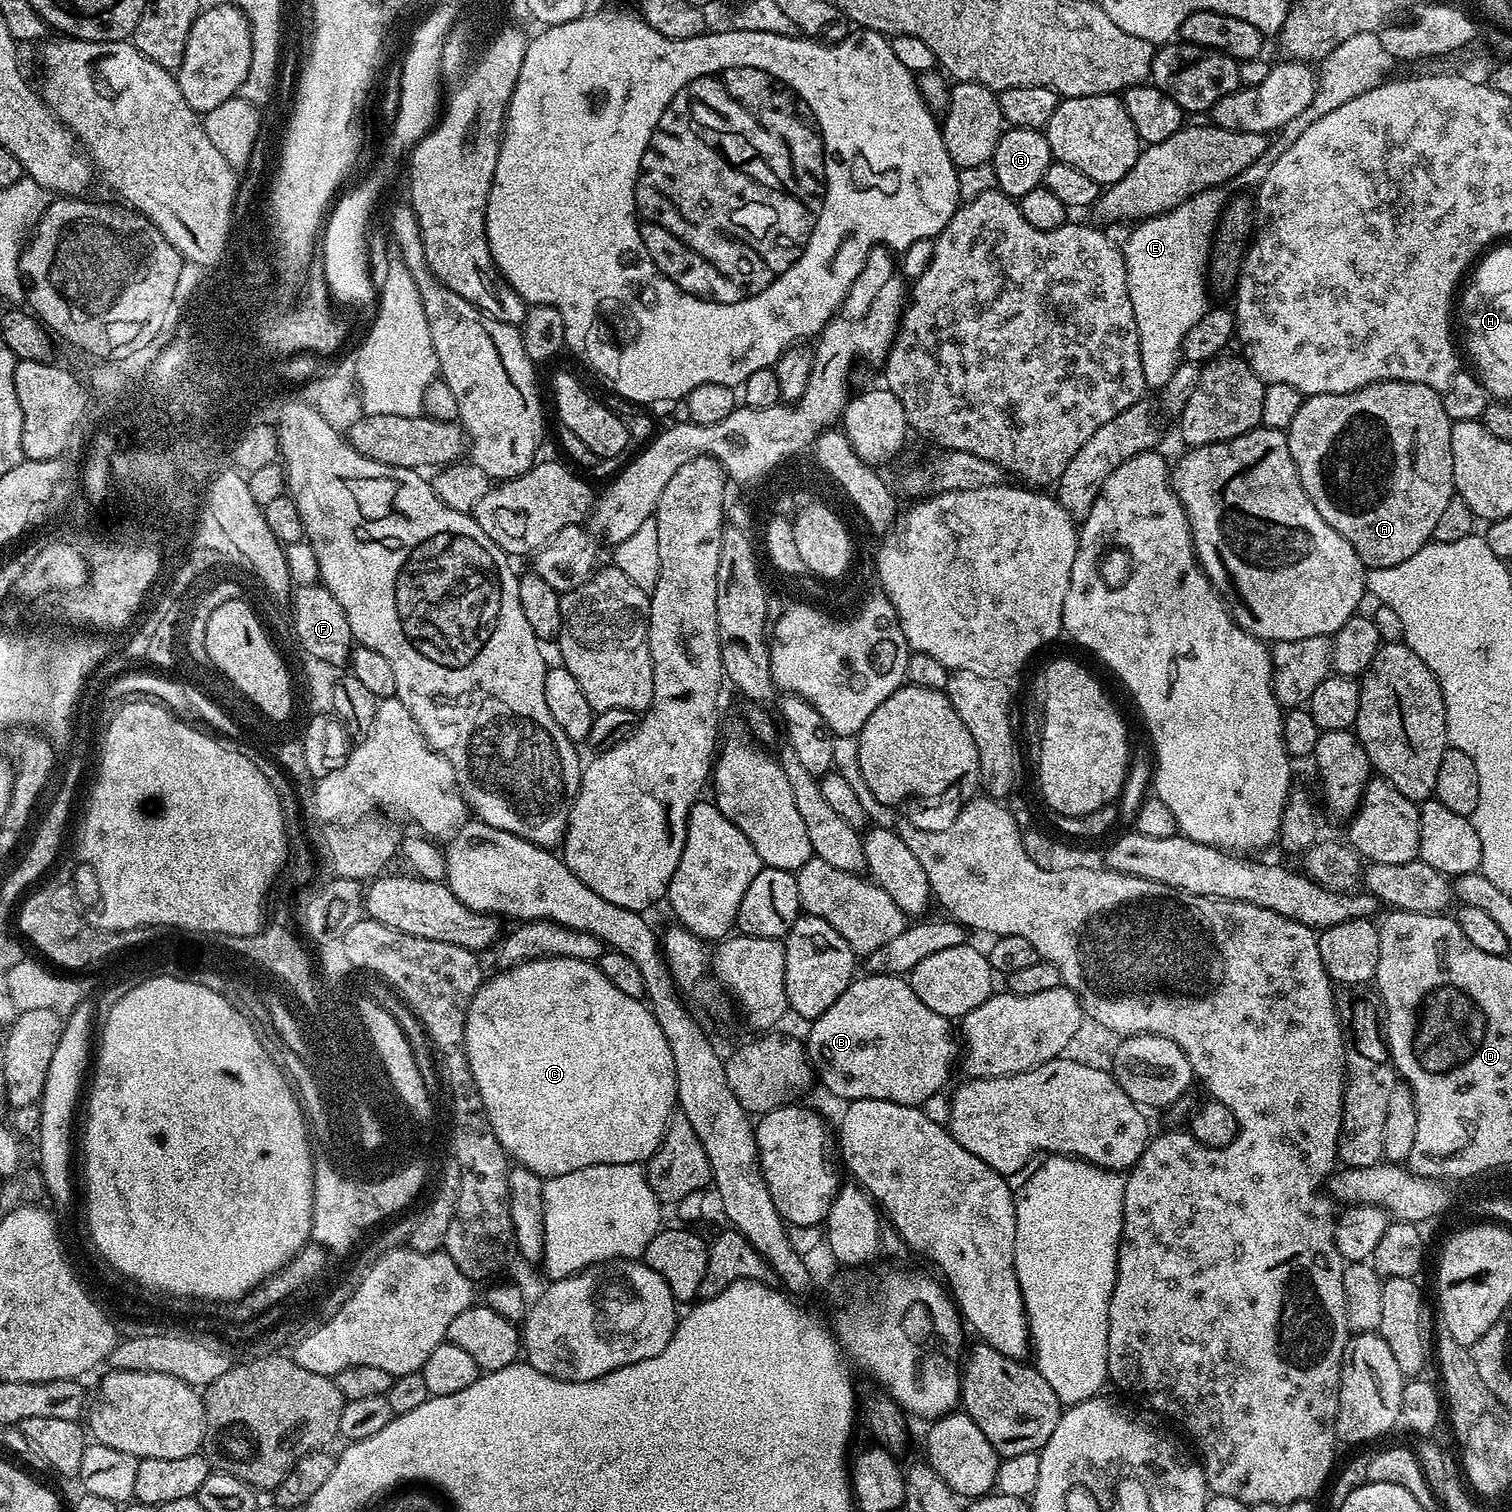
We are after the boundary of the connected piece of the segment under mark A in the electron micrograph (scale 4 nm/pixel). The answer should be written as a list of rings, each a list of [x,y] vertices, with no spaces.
[[[1379,380],[1377,384],[1368,384],[1346,394],[1318,394],[1305,396],[1302,406],[1298,406],[1298,414],[1294,414],[1294,422],[1286,430],[1290,458],[1298,470],[1298,478],[1302,482],[1302,490],[1314,502],[1314,510],[1354,546],[1358,558],[1368,568],[1389,568],[1398,566],[1398,562],[1406,562],[1406,558],[1414,558],[1418,550],[1422,550],[1432,540],[1434,525],[1444,511],[1445,506],[1452,501],[1456,491],[1454,482],[1454,454],[1450,450],[1450,434],[1453,420],[1446,414],[1446,406],[1441,393],[1434,391],[1430,386],[1422,386],[1418,382],[1402,382],[1401,380]]]

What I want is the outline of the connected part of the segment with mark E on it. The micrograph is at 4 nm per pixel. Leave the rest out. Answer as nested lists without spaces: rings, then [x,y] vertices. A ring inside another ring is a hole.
[[[1223,187],[1207,188],[1168,212],[1139,221],[1122,244],[1143,378],[1151,389],[1158,390],[1169,380],[1180,362],[1179,349],[1186,330],[1209,307],[1204,272],[1206,276],[1214,248],[1214,231],[1226,207],[1224,191]]]

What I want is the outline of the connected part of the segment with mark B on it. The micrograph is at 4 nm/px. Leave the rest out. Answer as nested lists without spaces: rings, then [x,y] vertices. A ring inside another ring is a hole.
[[[865,975],[853,979],[834,1006],[811,1021],[809,1028],[812,1029],[806,1039],[807,1058],[819,1083],[821,1080],[843,1102],[889,1100],[895,1104],[923,1106],[926,1098],[945,1087],[952,1063],[958,1060],[958,1040],[952,1037],[949,1017],[934,1014],[934,1010],[914,994],[907,979],[899,975]]]

